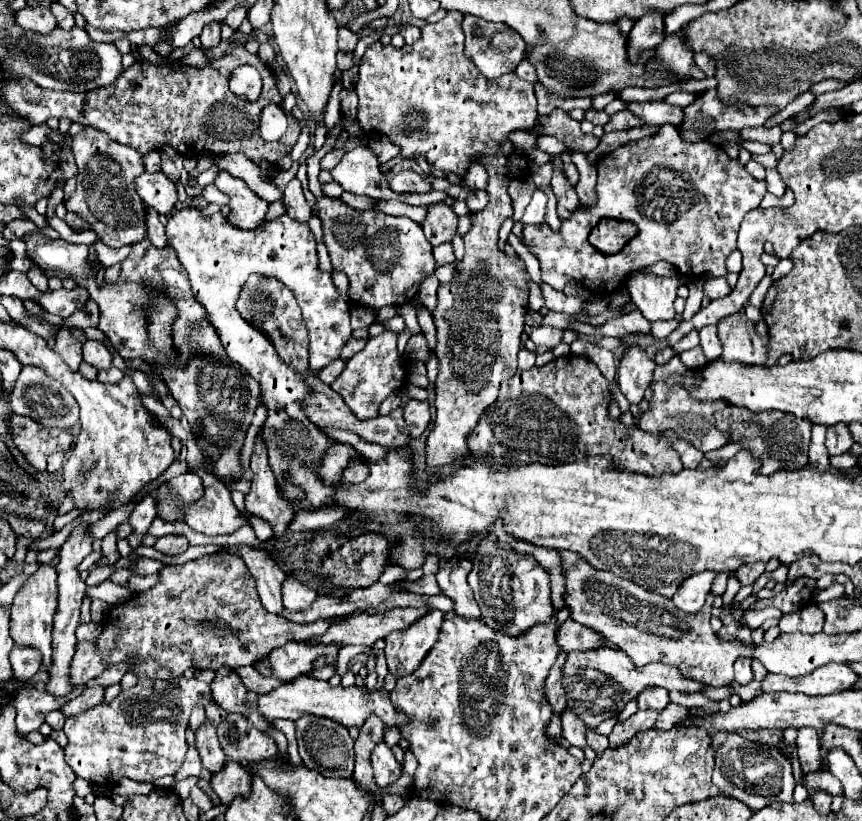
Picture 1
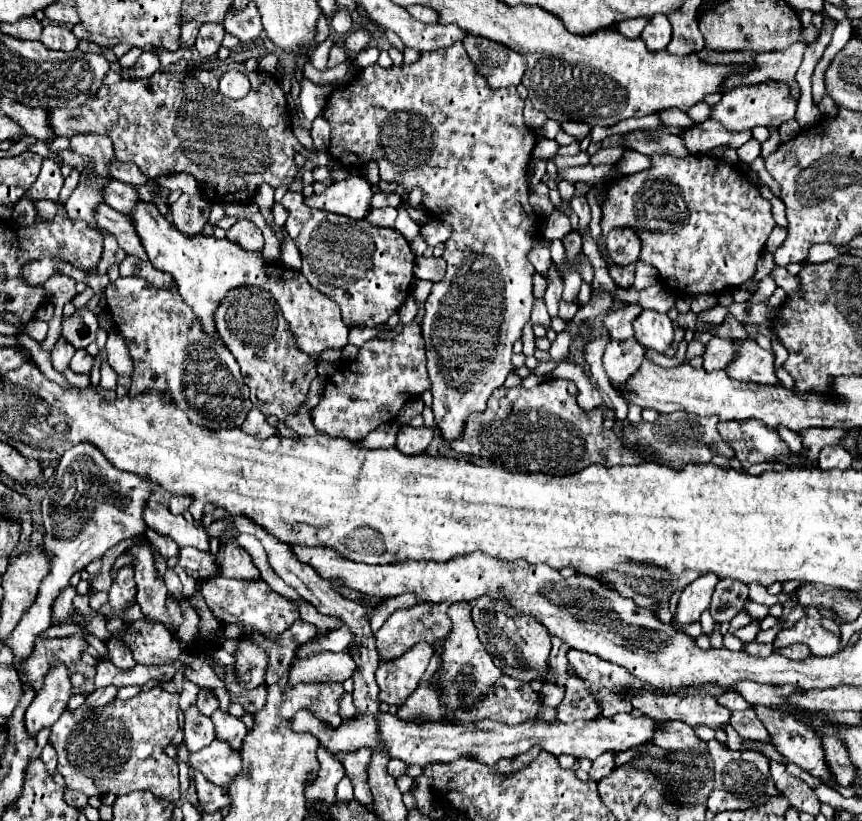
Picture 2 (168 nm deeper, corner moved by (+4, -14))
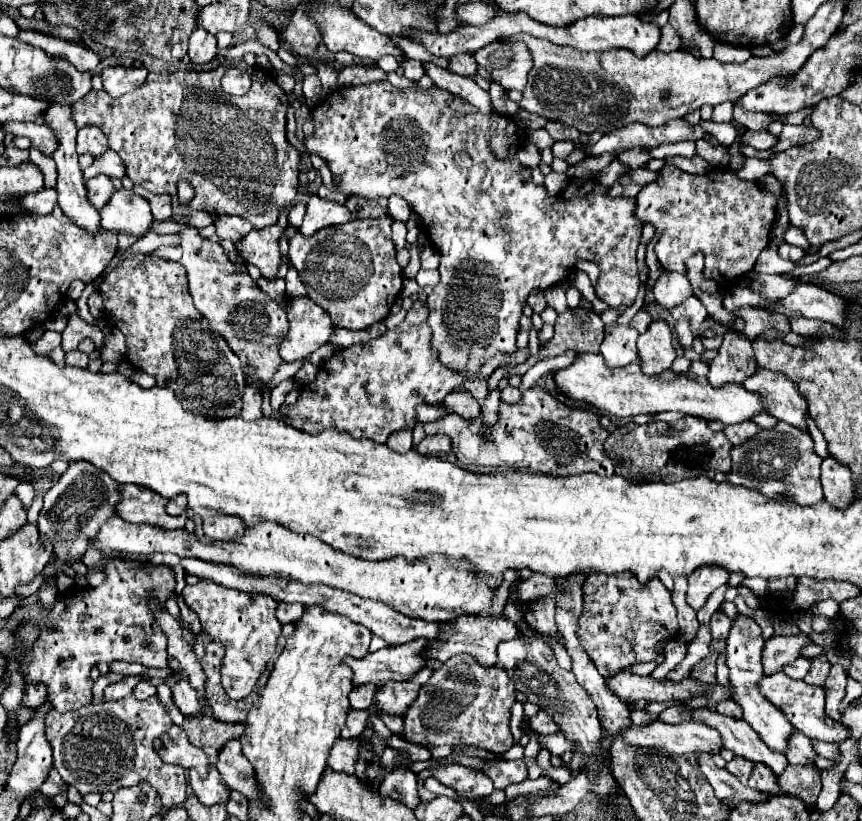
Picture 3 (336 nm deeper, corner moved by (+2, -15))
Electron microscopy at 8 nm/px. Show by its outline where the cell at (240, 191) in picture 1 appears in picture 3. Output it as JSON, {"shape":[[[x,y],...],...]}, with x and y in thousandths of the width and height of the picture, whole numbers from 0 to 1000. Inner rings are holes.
{"shape":[[[331,256],[324,257],[323,270],[317,276],[310,276],[310,279],[300,279],[300,281],[289,281],[277,296],[275,296],[275,303],[282,308],[282,313],[294,320],[300,330],[303,330],[303,337],[307,340],[321,340],[321,328],[326,323],[326,306],[324,306],[324,291],[328,286],[333,276],[333,258]]]}

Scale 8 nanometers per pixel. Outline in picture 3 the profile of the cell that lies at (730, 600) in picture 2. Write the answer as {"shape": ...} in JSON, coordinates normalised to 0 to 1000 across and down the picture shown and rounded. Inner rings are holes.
{"shape":[[[829,747],[827,752],[825,752],[825,759],[823,759],[823,764],[825,764],[825,776],[827,778],[841,778],[841,773],[846,771],[846,759],[848,759],[848,754],[843,754],[839,747]]]}

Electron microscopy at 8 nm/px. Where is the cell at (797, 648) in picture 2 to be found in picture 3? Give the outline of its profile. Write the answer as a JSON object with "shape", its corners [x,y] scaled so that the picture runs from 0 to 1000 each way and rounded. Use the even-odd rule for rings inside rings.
{"shape":[[[927,800],[927,803],[922,803],[918,810],[911,810],[908,817],[911,817],[915,825],[920,825],[920,827],[932,827],[932,825],[936,822],[936,817],[939,817],[939,810],[941,810],[939,803]]]}

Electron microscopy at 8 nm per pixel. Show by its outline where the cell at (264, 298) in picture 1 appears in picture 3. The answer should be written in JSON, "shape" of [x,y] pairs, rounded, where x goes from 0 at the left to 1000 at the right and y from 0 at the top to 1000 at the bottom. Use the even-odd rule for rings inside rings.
{"shape":[[[210,274],[210,320],[217,328],[219,357],[224,362],[226,374],[256,403],[259,413],[270,423],[270,430],[280,437],[282,452],[298,452],[298,459],[310,467],[321,447],[328,442],[324,435],[324,418],[335,401],[331,379],[321,371],[321,367],[312,364],[298,345],[289,337],[287,328],[275,325],[259,301],[249,294],[233,291],[229,279]]]}

